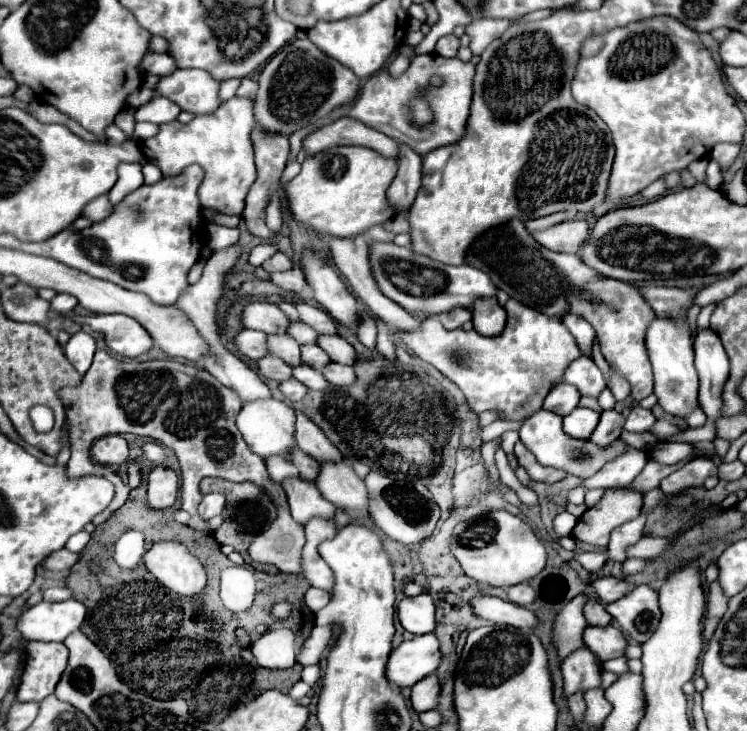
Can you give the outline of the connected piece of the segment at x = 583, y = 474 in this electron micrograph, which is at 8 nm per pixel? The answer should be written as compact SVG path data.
M538 410L524 422L524 426L520 428L520 440L536 456L536 460L540 464L564 470L564 472L578 476L578 478L590 478L608 460L614 460L614 456L620 456L620 452L624 452L624 448L628 448L628 444L622 438L608 444L608 448L600 448L600 446L592 444L590 440L576 440L562 430L562 416L548 412L548 410Z

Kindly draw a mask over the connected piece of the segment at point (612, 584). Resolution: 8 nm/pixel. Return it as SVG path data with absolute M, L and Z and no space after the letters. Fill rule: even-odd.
M610 576L610 578L598 578L598 580L590 586L590 590L600 596L600 600L602 600L604 606L610 604L610 602L620 600L622 596L626 596L626 594L632 592L634 588L636 588L636 584L632 584L632 582L628 582L628 580L618 580L618 578L612 578L612 576Z

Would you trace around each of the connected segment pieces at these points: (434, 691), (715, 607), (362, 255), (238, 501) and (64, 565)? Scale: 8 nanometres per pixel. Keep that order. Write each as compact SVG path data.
M430 674L426 678L422 678L420 682L416 682L412 686L412 708L416 712L426 712L426 710L434 710L438 704L438 696L440 696L440 682L436 674Z
M712 582L708 586L708 618L712 616L722 616L720 614L720 606L726 606L728 604L728 598L722 594L720 590L720 584L718 582Z
M360 234L360 236L352 236L352 238L330 238L330 250L332 250L332 256L334 256L334 262L336 262L336 266L338 266L338 270L346 276L346 280L348 280L348 284L352 286L352 292L376 314L376 316L380 316L386 324L390 324L392 328L398 328L398 330L404 330L404 332L408 332L408 330L412 330L414 326L418 326L420 322L410 314L410 312L406 312L402 306L398 306L396 302L392 302L390 298L386 298L380 290L378 290L378 284L374 282L374 278L372 278L372 270L370 270L370 260L368 260L368 254L370 254L370 250L368 250L368 242L366 242L366 238Z
M204 478L200 482L200 492L222 492L226 496L226 508L224 508L224 524L214 532L214 538L220 542L220 544L230 544L234 546L236 552L240 552L246 560L248 558L248 546L250 542L260 534L264 532L264 528L268 528L268 524L276 518L276 506L272 504L270 496L258 488L256 484L252 482L240 482L240 484L234 484L234 482L228 482L228 480L222 480L222 478Z
M62 548L62 550L54 552L52 556L48 556L48 558L44 560L44 566L46 566L48 570L66 572L66 570L70 570L70 568L78 562L78 558L80 558L80 554L74 554L74 552L70 552L70 550Z

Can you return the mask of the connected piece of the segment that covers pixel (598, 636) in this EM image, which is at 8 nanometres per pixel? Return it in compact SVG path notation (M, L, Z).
M588 626L582 634L582 640L588 644L592 652L596 652L596 656L602 662L624 656L626 646L628 646L628 640L624 638L624 634L614 626L606 626L606 628Z

